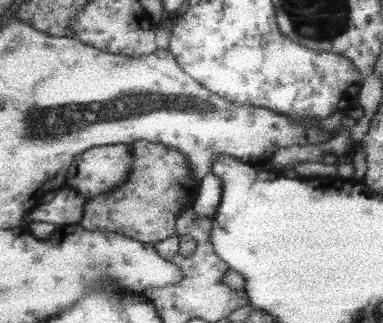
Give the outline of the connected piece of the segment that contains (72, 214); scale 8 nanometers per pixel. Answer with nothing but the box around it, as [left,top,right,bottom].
[26,186,88,227]

